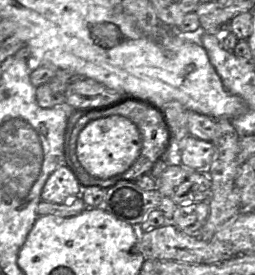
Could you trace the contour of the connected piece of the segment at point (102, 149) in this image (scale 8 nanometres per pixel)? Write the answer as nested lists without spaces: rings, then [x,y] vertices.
[[[113,115],[91,121],[80,132],[76,156],[80,167],[95,179],[108,179],[128,170],[141,150],[141,135],[128,118]]]

